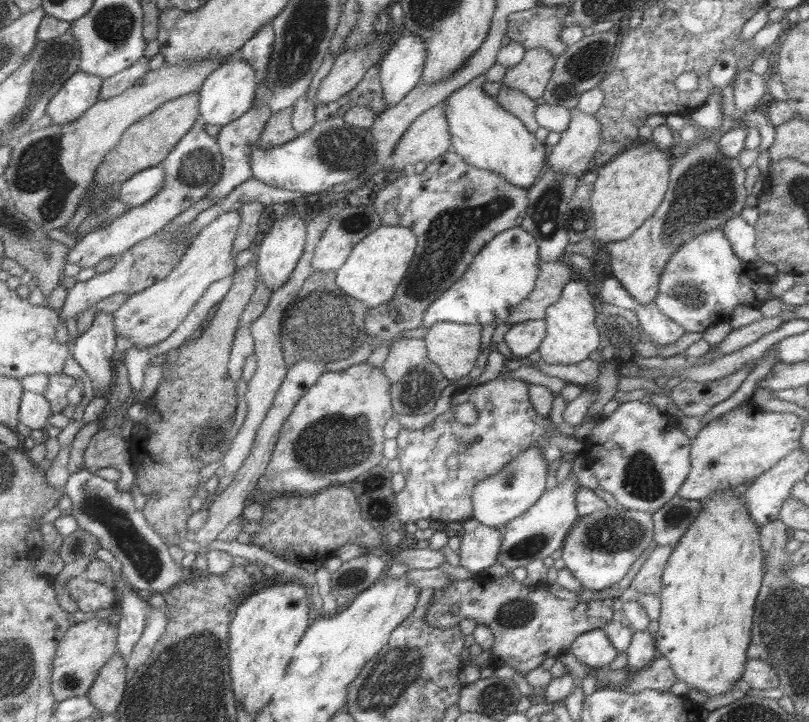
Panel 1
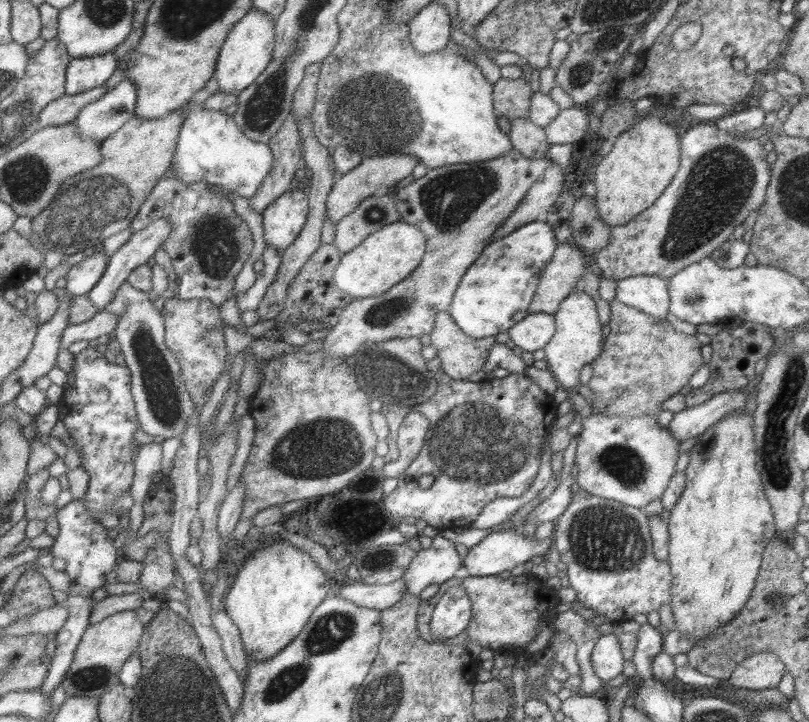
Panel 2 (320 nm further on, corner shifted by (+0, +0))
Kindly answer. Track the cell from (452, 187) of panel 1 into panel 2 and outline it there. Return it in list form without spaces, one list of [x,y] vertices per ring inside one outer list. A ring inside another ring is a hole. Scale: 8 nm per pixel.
[[[514,149],[495,159],[470,163],[445,165],[427,169],[425,176],[411,181],[394,194],[399,221],[416,226],[423,232],[425,252],[411,274],[381,295],[353,299],[341,311],[340,321],[324,336],[319,352],[324,357],[351,359],[363,343],[382,343],[394,338],[418,337],[430,334],[436,314],[447,310],[463,273],[479,258],[484,246],[489,244],[493,231],[511,214],[527,189],[545,172],[550,160],[527,159]]]

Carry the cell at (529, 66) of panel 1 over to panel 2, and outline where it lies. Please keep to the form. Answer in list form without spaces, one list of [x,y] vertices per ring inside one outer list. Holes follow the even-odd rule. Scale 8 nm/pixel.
[[[523,76],[517,80],[499,78],[492,85],[492,107],[496,116],[505,116],[508,122],[528,118],[530,96],[529,82]]]

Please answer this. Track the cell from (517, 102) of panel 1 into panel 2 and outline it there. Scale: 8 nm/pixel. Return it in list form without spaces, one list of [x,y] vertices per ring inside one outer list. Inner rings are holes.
[[[516,118],[510,122],[508,132],[511,147],[527,159],[545,158],[550,148],[544,130],[528,118]]]

